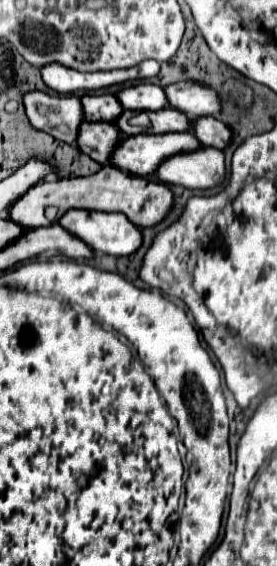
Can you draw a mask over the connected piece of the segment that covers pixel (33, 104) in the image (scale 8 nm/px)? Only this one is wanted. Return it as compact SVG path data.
M33 91L25 95L23 103L35 129L53 135L67 145L77 143L79 125L83 123L81 99L77 95L53 97L41 91Z

